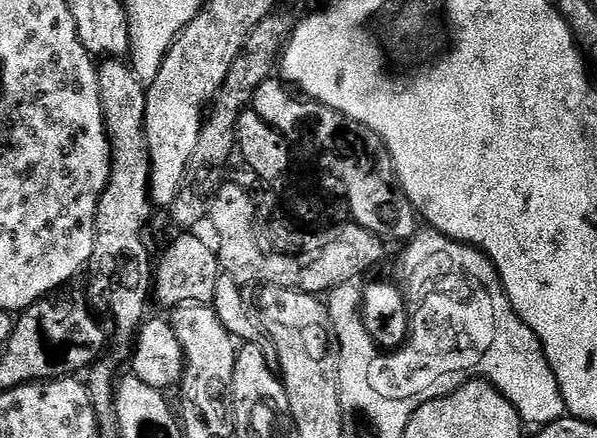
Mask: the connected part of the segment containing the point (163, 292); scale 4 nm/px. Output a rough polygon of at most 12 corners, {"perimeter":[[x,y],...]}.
{"perimeter":[[179,235],[153,266],[166,308],[211,306],[221,277],[216,247]]}

